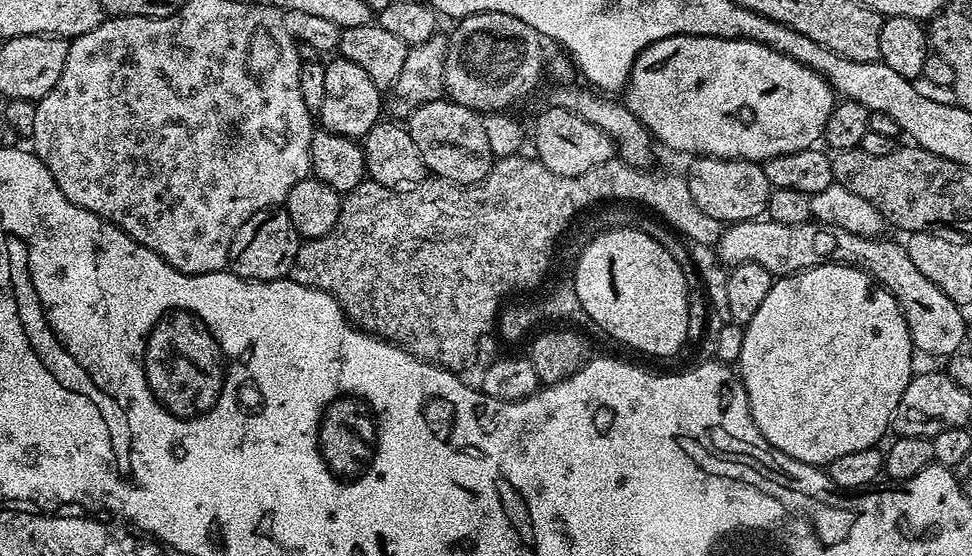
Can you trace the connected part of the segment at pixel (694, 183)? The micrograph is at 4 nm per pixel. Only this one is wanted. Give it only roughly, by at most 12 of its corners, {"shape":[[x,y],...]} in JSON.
{"shape":[[697,156],[690,198],[725,225],[759,220],[773,186],[754,160]]}

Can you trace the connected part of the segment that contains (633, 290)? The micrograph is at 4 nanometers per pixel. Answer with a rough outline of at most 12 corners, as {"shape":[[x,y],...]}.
{"shape":[[640,228],[587,241],[582,310],[628,348],[688,338],[674,254]]}

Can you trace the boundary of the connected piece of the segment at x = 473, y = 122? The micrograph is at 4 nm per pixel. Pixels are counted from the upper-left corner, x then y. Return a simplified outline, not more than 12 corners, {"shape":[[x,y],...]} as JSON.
{"shape":[[450,98],[406,127],[425,169],[477,184],[494,157],[484,119]]}

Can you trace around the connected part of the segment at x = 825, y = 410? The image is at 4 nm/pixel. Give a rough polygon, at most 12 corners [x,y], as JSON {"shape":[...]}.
{"shape":[[829,262],[779,277],[738,375],[762,438],[877,447],[914,375],[896,299]]}

